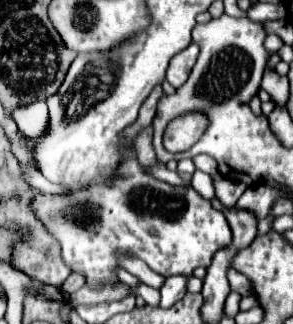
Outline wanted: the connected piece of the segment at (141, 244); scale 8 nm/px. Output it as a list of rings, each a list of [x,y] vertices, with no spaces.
[[[157,84],[151,94],[145,98],[137,120],[121,132],[121,164],[117,166],[117,176],[113,176],[113,182],[107,186],[87,186],[81,190],[69,190],[69,194],[47,194],[37,192],[33,198],[33,212],[43,222],[47,232],[59,242],[61,246],[61,260],[71,272],[79,272],[85,276],[85,284],[91,290],[101,290],[103,286],[119,284],[117,270],[121,268],[119,258],[121,256],[135,256],[143,260],[153,272],[161,276],[175,276],[175,274],[191,274],[197,266],[207,268],[211,264],[213,254],[227,246],[231,242],[231,228],[227,218],[211,206],[209,200],[205,200],[201,194],[197,194],[193,188],[179,188],[171,186],[163,180],[153,178],[143,170],[143,166],[137,160],[135,150],[135,138],[139,132],[147,126],[151,126],[157,100],[163,96],[161,84]]]

